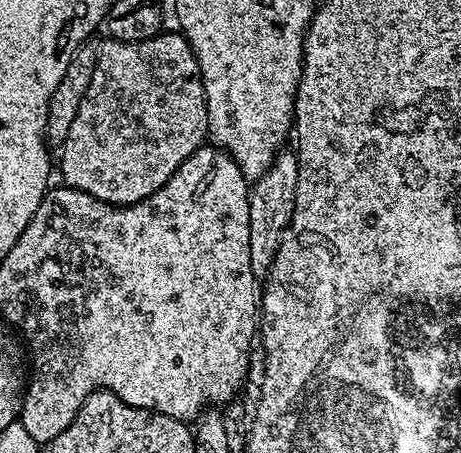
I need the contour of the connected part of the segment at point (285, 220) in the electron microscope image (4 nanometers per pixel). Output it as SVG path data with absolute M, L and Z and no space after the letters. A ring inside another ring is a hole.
M282 150L274 157L270 171L257 177L250 188L248 206L248 254L252 258L255 277L265 278L276 258L276 250L283 236L287 235L290 219L294 213L296 182L298 181L298 158L293 151Z

